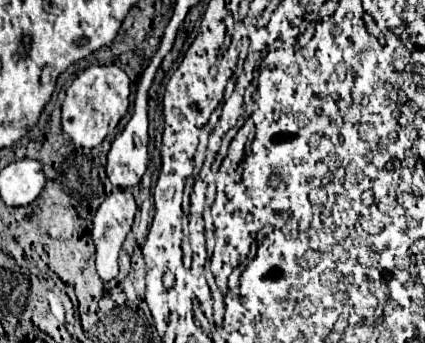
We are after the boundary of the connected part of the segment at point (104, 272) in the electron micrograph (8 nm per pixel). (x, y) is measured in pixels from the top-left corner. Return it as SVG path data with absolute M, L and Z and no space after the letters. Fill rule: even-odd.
M121 189L108 195L108 198L100 204L100 208L94 214L91 236L94 246L96 246L96 270L104 282L118 276L118 254L120 254L120 248L132 228L136 212L137 205L134 196L128 192L128 189Z

